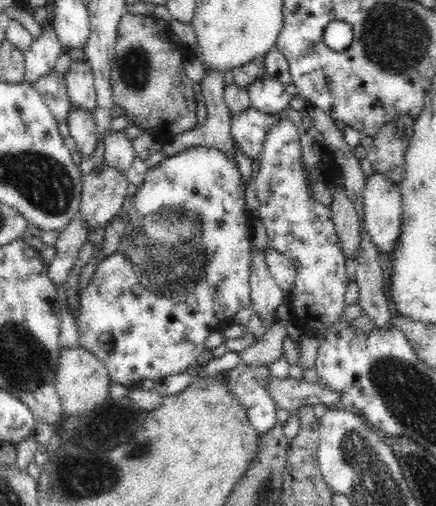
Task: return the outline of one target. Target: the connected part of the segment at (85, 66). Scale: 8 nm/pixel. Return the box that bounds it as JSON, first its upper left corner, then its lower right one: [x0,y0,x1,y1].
[64,60,96,116]

